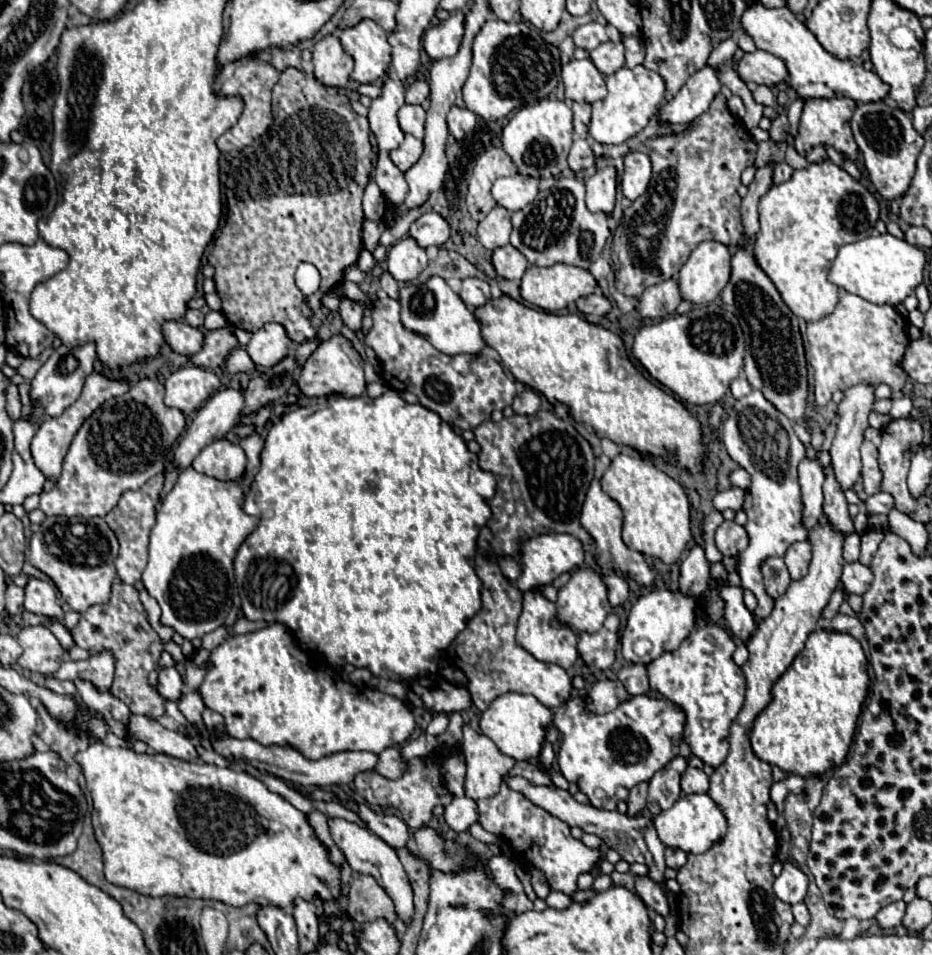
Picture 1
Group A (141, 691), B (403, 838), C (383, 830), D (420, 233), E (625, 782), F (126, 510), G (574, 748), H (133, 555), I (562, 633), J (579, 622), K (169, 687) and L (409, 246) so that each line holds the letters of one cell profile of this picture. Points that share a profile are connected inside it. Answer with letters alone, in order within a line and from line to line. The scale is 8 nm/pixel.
A
B C
D
E G
F H
I
J
K
L

